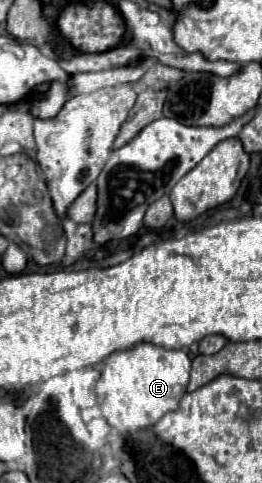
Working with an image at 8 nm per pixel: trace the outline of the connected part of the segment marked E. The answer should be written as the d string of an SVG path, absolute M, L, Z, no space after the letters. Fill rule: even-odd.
M137 343L135 347L127 351L117 351L107 357L105 367L101 371L101 379L97 381L97 395L99 395L99 407L103 417L111 427L117 431L129 435L139 429L149 429L155 425L165 413L175 411L179 407L181 397L187 391L189 383L189 371L191 371L191 357L187 351L177 351L177 349L165 349L153 343Z

